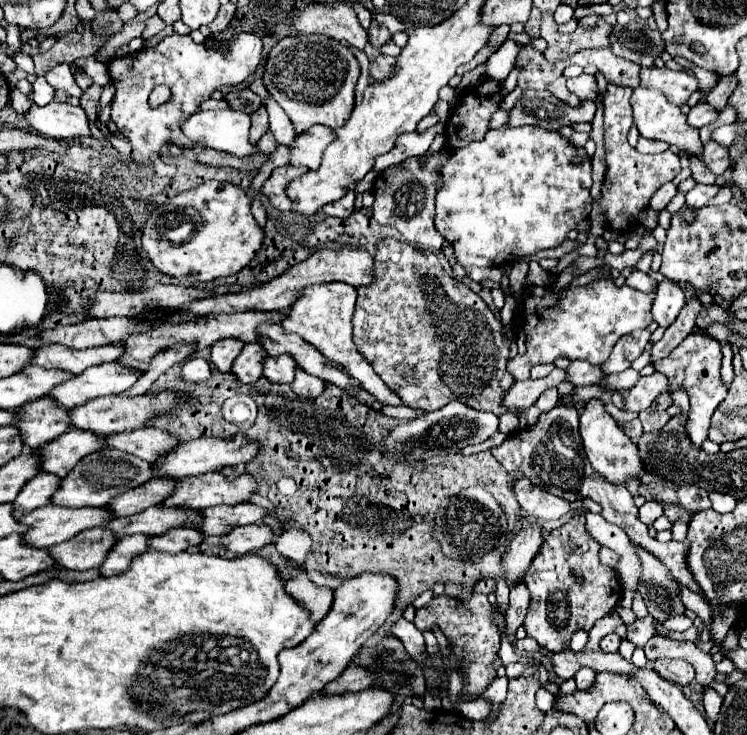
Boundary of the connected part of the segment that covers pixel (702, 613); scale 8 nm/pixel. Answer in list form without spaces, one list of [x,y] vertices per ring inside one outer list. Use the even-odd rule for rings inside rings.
[[[676,581],[676,587],[678,587],[678,595],[680,595],[684,607],[686,607],[686,609],[692,609],[704,623],[710,625],[712,613],[710,613],[710,609],[708,609],[708,603],[704,601],[704,595],[702,595],[702,593],[696,593],[696,591],[692,591],[692,589],[688,589],[688,587],[682,585],[680,581]]]

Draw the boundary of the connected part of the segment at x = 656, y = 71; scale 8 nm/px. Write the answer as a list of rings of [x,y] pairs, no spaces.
[[[642,67],[640,85],[660,89],[666,99],[678,107],[682,107],[698,89],[696,77],[690,77],[686,71],[672,71],[666,67]]]

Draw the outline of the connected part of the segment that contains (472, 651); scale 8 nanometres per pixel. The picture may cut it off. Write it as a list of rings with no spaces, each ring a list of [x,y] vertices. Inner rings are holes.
[[[440,595],[440,597],[434,597],[426,607],[418,609],[416,611],[416,619],[414,619],[414,625],[424,631],[424,629],[432,629],[434,625],[438,625],[444,635],[448,637],[448,643],[454,647],[456,655],[458,657],[464,657],[462,661],[462,671],[466,673],[466,689],[464,689],[464,695],[466,699],[472,699],[476,695],[480,695],[488,683],[492,681],[492,677],[496,675],[494,673],[494,659],[498,657],[498,649],[500,649],[500,633],[496,629],[496,625],[492,623],[492,617],[490,617],[490,611],[492,611],[492,605],[488,603],[488,597],[486,595],[476,595],[470,599],[470,601],[458,601],[458,599],[450,599],[446,595]],[[462,603],[462,611],[456,609],[456,605]]]

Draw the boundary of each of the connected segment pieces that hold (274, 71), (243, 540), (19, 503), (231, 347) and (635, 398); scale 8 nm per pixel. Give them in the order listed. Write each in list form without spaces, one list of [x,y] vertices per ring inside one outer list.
[[[290,35],[270,51],[264,85],[286,111],[296,133],[304,133],[316,123],[338,129],[348,121],[354,109],[354,87],[358,77],[360,67],[350,47],[320,35]]]
[[[264,523],[242,525],[222,537],[222,545],[228,547],[228,551],[232,555],[246,555],[246,553],[258,551],[258,549],[270,545],[272,541],[274,541],[274,531]]]
[[[40,471],[36,477],[32,477],[14,501],[16,517],[22,519],[24,515],[32,513],[34,509],[50,505],[52,495],[60,489],[60,483],[62,483],[60,477],[56,477],[52,473],[44,473],[44,471]]]
[[[234,337],[216,341],[212,345],[212,363],[216,365],[216,369],[218,371],[230,371],[232,363],[240,355],[242,347],[244,347],[244,341],[242,339],[234,339]]]
[[[654,373],[650,377],[642,377],[632,389],[630,395],[624,399],[626,403],[626,411],[642,411],[648,409],[650,403],[662,395],[664,391],[668,391],[668,377],[662,373]]]

